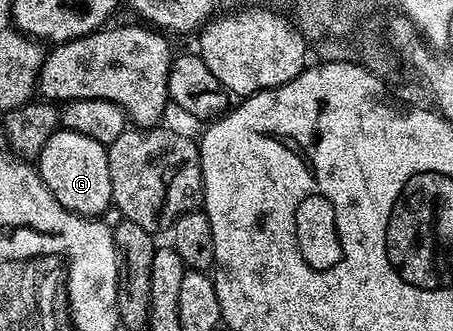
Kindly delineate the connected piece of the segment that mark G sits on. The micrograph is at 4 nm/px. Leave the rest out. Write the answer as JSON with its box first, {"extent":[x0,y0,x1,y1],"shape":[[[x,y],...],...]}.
{"extent":[38,130,112,217],"shape":[[[57,130],[40,152],[38,171],[56,201],[66,210],[77,212],[79,216],[103,217],[103,212],[112,204],[108,149],[94,142],[94,138],[86,138],[86,134]]]}

